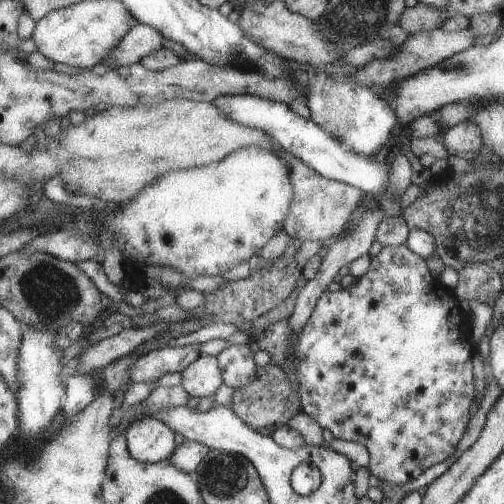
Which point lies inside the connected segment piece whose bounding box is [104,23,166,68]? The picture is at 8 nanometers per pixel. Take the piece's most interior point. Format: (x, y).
(143, 39)

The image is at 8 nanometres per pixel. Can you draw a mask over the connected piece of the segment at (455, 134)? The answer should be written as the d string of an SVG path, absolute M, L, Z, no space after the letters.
M464 121L440 135L450 155L472 157L485 151L480 127L472 121Z

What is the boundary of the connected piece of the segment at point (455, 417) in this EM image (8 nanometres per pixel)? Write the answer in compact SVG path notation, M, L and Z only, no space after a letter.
M406 244L399 247L382 247L377 256L371 258L367 272L357 278L351 286L342 290L324 290L317 298L311 318L299 330L297 346L293 348L293 360L297 364L297 378L299 382L299 397L302 411L308 413L320 426L330 430L333 436L342 440L363 444L369 452L368 468L372 475L381 481L404 484L418 478L431 466L446 460L458 446L467 424L471 420L469 411L474 395L474 376L472 375L473 353L477 350L472 341L472 318L456 304L456 295L450 287L440 280L434 280L426 268L426 260L412 252Z

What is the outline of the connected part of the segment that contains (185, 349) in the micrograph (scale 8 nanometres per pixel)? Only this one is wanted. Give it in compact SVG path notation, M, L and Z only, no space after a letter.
M194 343L150 351L135 362L131 383L154 383L166 373L181 373L202 354L200 345Z

